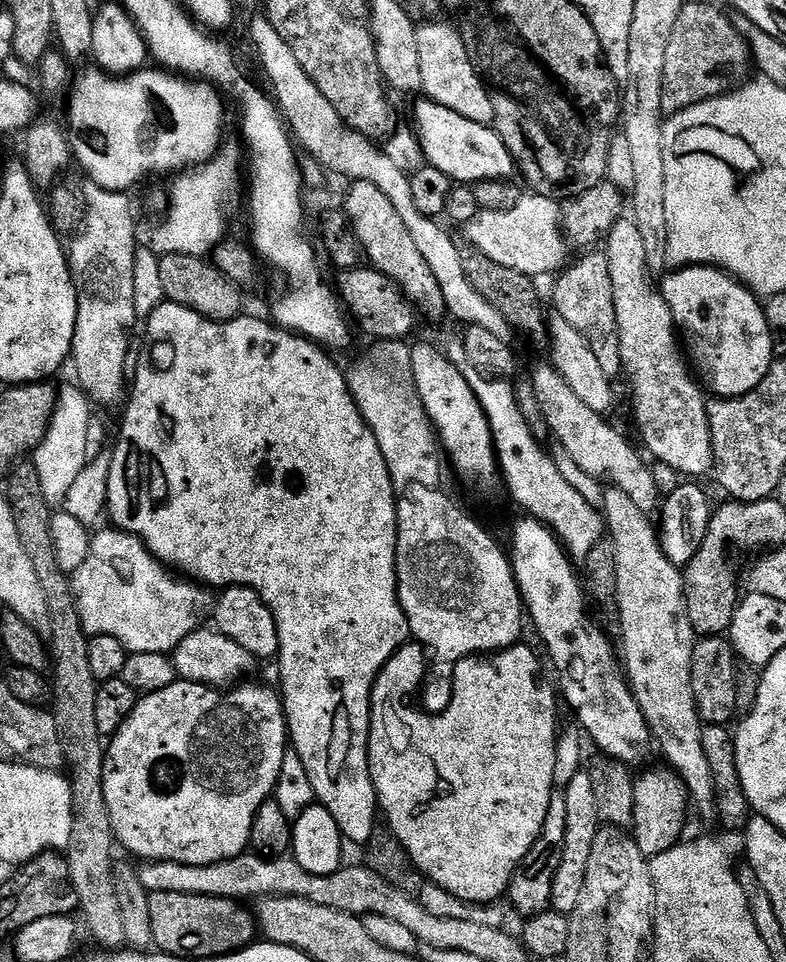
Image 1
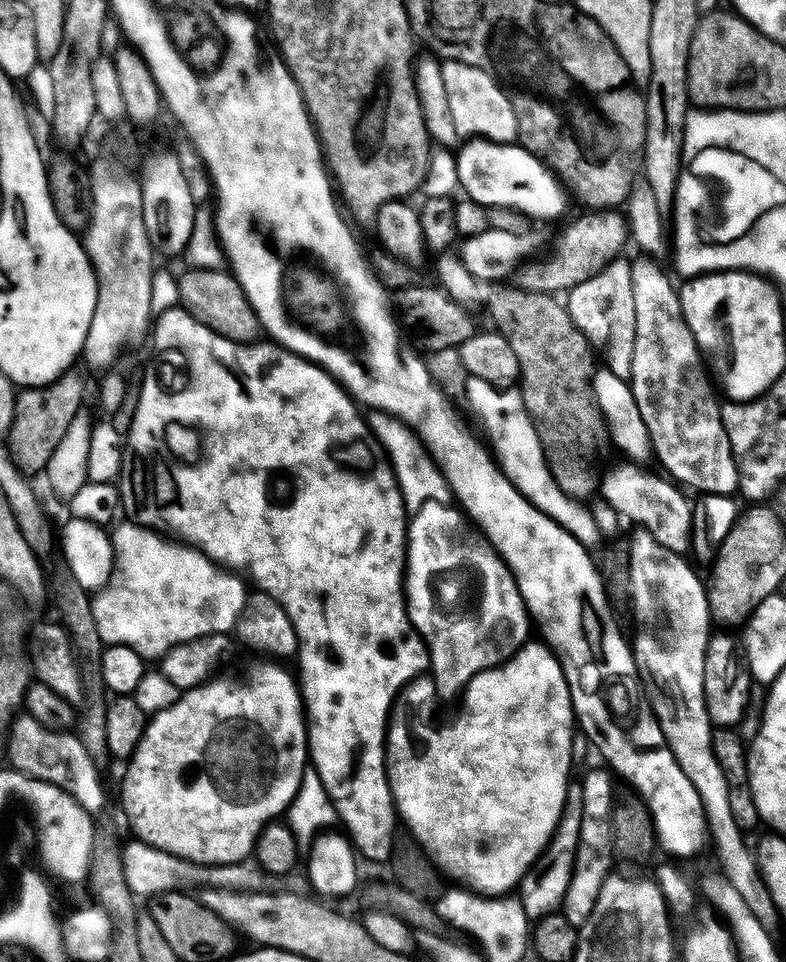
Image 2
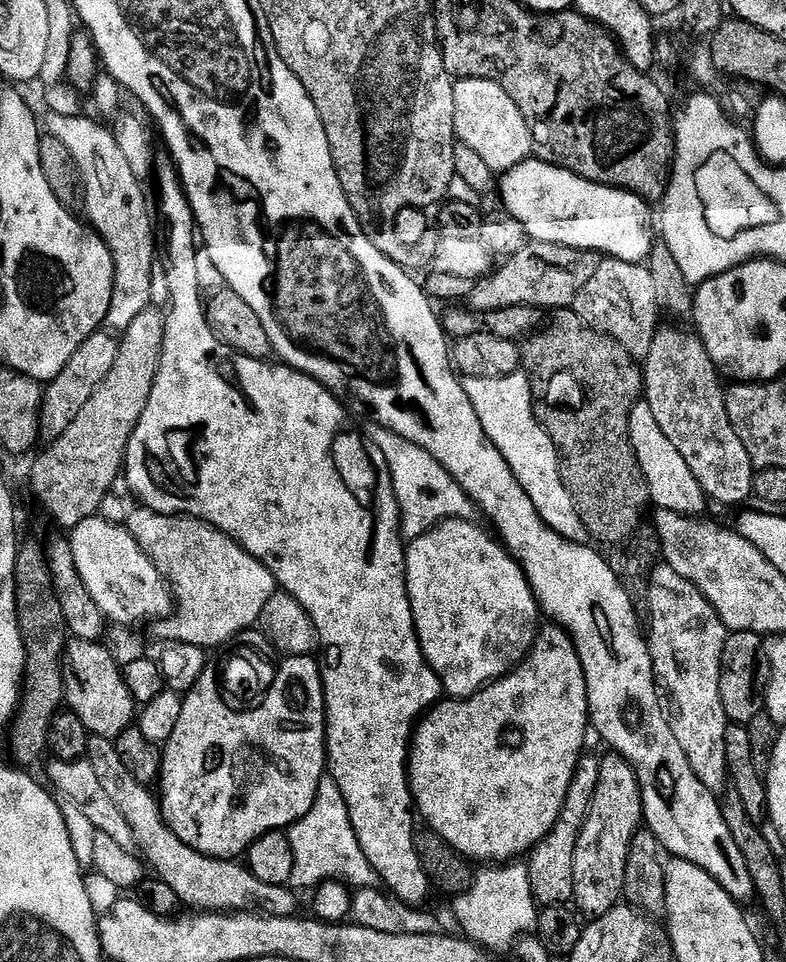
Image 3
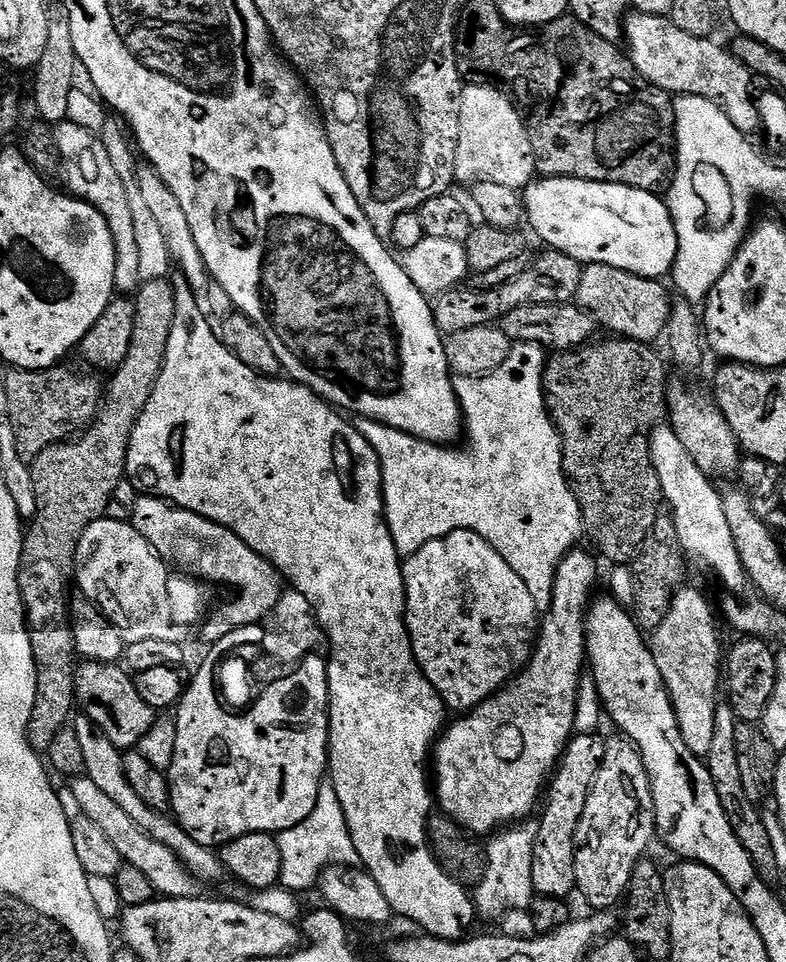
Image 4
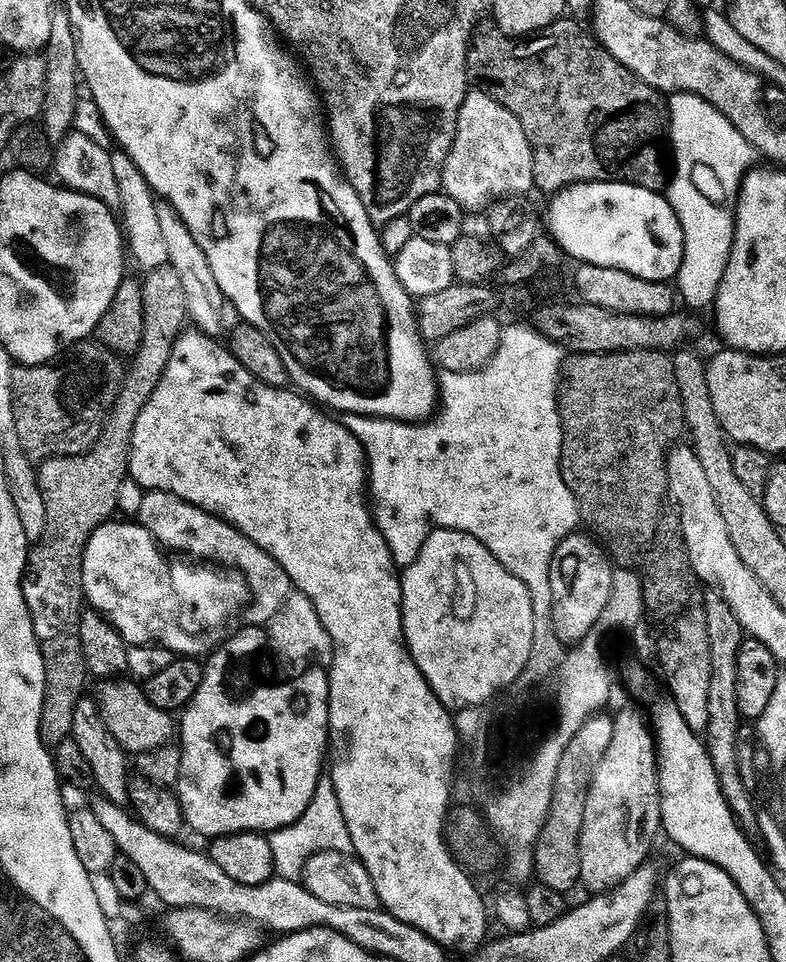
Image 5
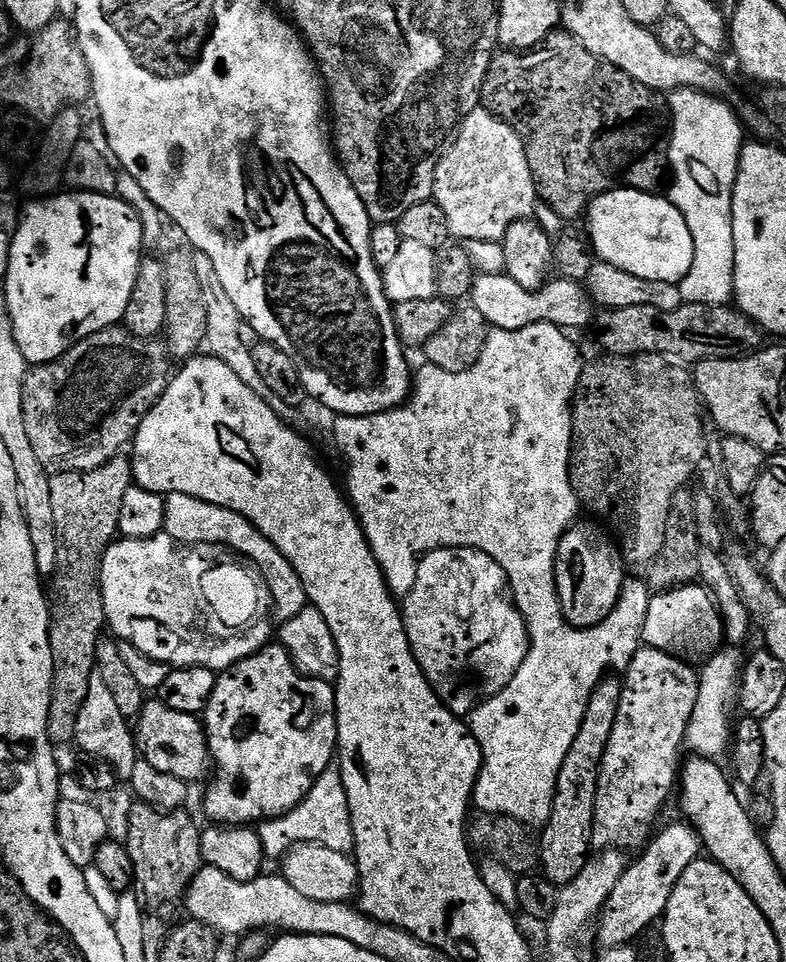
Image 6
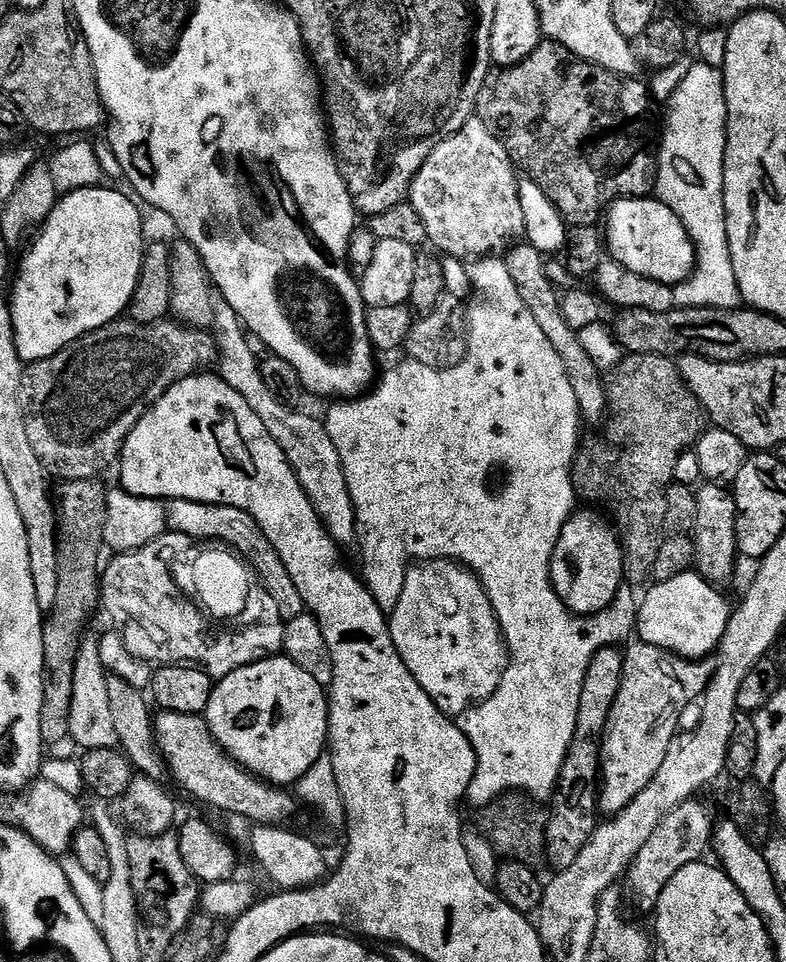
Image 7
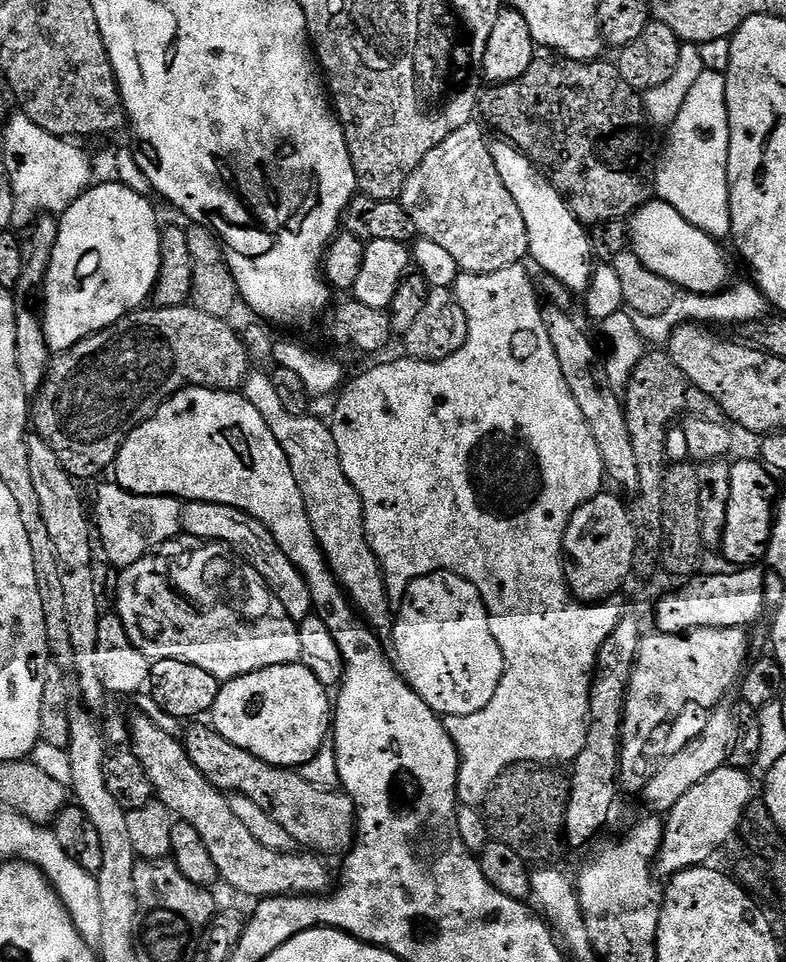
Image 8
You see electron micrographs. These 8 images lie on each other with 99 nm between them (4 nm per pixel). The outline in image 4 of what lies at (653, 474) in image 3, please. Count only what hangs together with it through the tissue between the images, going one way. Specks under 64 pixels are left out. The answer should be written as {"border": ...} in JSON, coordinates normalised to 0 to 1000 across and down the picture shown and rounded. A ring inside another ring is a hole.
{"border":[[[854,440],[836,441],[824,460],[832,489],[837,493],[840,515],[860,548],[866,570],[877,579],[887,578],[903,594],[911,595],[919,606],[927,607],[931,611],[944,610],[949,607],[947,589],[939,580],[929,547],[924,544],[917,512],[911,511],[906,504],[910,502],[885,483],[883,476],[873,472],[873,464],[863,459],[863,451],[858,451]]]}

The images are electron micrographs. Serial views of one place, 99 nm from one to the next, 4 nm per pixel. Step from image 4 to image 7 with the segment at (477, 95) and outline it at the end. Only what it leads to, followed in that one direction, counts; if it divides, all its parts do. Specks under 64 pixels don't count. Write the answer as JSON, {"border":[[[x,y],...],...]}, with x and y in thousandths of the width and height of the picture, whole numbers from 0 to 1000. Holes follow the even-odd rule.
{"border":[[[608,123],[590,128],[588,135],[567,143],[552,156],[552,160],[542,164],[537,177],[532,177],[524,190],[522,211],[527,218],[532,218],[532,225],[542,235],[548,257],[561,258],[566,267],[587,272],[645,263],[654,252],[667,245],[659,176],[646,163],[641,149]]]}

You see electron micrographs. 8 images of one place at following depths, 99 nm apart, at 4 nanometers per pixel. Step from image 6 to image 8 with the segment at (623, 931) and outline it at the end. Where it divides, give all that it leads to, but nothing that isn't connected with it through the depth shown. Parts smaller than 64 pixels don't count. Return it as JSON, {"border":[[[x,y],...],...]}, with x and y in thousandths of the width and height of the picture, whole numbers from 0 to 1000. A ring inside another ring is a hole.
{"border":[[[922,796],[908,800],[903,809],[893,809],[888,817],[873,821],[868,830],[847,845],[845,852],[845,875],[835,890],[832,905],[836,912],[854,913],[875,902],[888,902],[901,894],[926,872],[941,863],[944,846],[959,830],[957,811],[941,798]]]}

